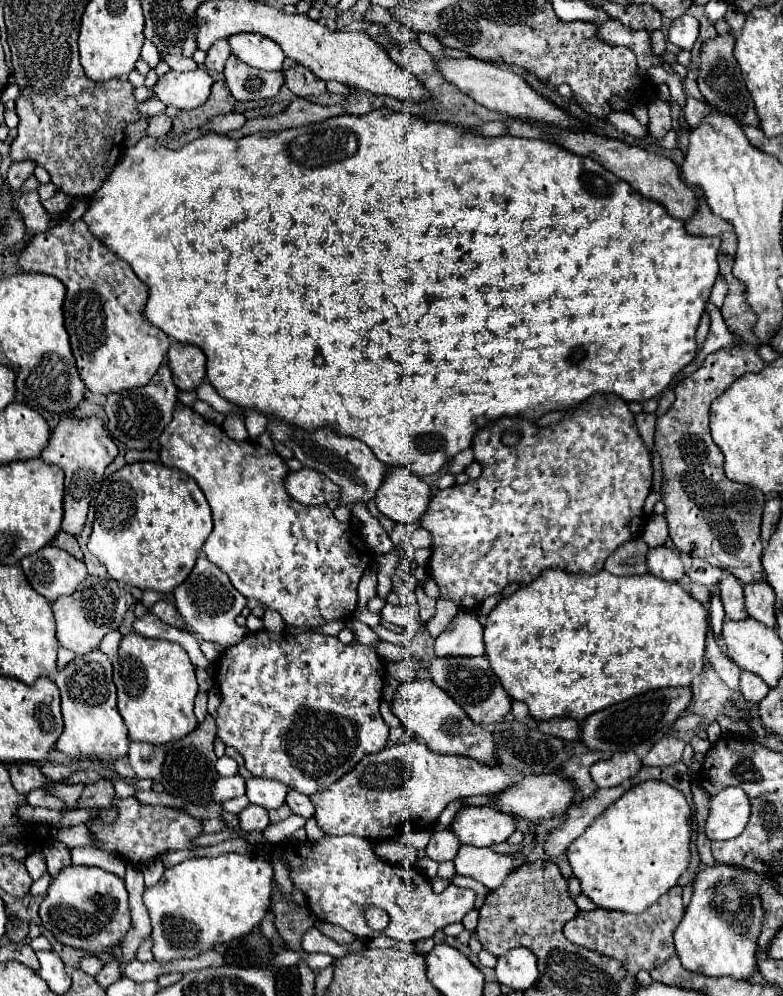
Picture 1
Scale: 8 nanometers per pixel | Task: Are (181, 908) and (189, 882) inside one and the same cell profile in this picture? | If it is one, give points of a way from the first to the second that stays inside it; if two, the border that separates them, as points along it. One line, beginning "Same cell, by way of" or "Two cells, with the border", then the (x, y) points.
Same cell, by way of (185, 896)

